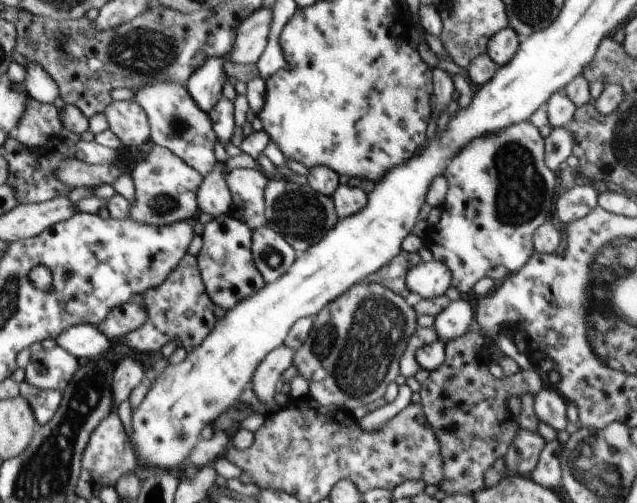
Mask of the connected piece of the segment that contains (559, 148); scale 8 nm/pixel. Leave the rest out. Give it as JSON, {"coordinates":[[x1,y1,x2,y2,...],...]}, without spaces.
{"coordinates":[[552,127,552,131,544,139,545,142,545,164,549,170,558,174,561,164,573,154,573,146,576,145,573,134,568,127]]}

